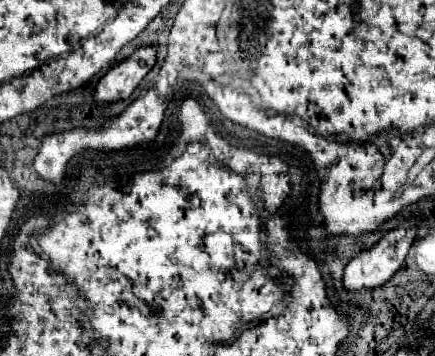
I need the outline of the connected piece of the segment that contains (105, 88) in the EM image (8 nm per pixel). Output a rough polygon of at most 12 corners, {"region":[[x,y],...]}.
{"region":[[155,46],[137,48],[97,84],[95,98],[127,98],[157,60]]}

